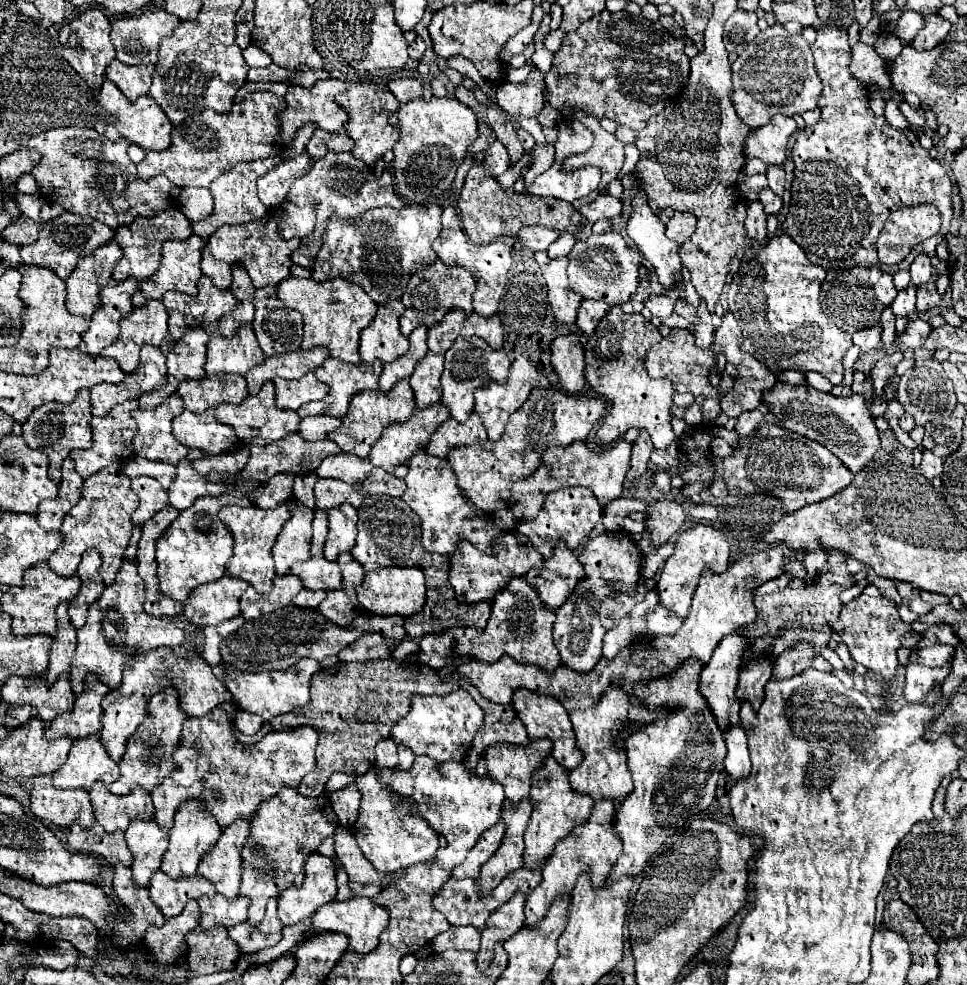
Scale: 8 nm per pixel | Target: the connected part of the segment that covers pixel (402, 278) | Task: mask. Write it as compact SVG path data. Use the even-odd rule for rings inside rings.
M429 204L429 206L407 206L397 212L397 218L391 218L391 208L373 208L365 212L359 218L343 220L343 218L331 218L327 234L323 238L323 246L319 254L315 256L311 270L311 278L315 280L327 280L327 278L345 278L353 284L359 284L375 304L385 304L389 300L399 300L411 274L417 270L423 270L425 266L431 266L437 260L437 254L431 250L433 240L441 232L441 206Z

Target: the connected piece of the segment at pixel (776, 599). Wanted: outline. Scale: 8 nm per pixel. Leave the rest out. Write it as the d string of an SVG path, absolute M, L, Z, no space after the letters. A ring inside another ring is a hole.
M828 550L827 564L817 578L817 586L805 586L805 588L787 586L785 590L769 594L769 596L755 596L753 604L757 608L757 620L749 624L747 628L743 628L741 634L745 634L745 638L753 638L753 642L757 638L763 638L765 634L777 634L779 642L773 644L773 652L775 652L773 658L781 656L785 648L797 646L797 642L809 642L817 650L817 656L819 656L819 650L827 646L833 636L833 630L827 626L827 622L837 620L837 614L841 611L842 602L839 594L851 588L853 584L855 582L847 569L845 556L838 550ZM795 626L797 626L797 634L795 634Z

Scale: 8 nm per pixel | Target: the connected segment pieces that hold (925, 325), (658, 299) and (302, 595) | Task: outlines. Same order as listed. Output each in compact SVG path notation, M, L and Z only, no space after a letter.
M917 318L917 320L911 320L911 322L907 324L907 330L905 330L901 336L897 336L895 342L897 342L897 346L899 346L901 350L921 348L921 346L925 344L925 340L927 340L927 336L929 336L931 330L933 330L933 326L931 326L929 322Z
M665 290L663 296L649 296L645 300L645 308L651 310L653 316L657 318L667 318L673 314L673 304L677 300L677 290Z
M303 588L295 598L293 598L293 604L295 606L301 606L301 608L317 608L321 602L323 602L323 598L327 596L327 592L323 592L323 590L307 590L307 588Z

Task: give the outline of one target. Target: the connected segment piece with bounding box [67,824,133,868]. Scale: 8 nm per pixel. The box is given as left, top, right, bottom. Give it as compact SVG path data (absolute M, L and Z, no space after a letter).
M73 824L67 832L67 846L69 846L69 850L97 854L99 858L105 858L105 862L113 868L119 862L125 866L133 864L133 858L127 848L127 842L123 838L123 832L107 834L105 830L101 830L99 824L95 824L89 832L85 832L79 824Z

